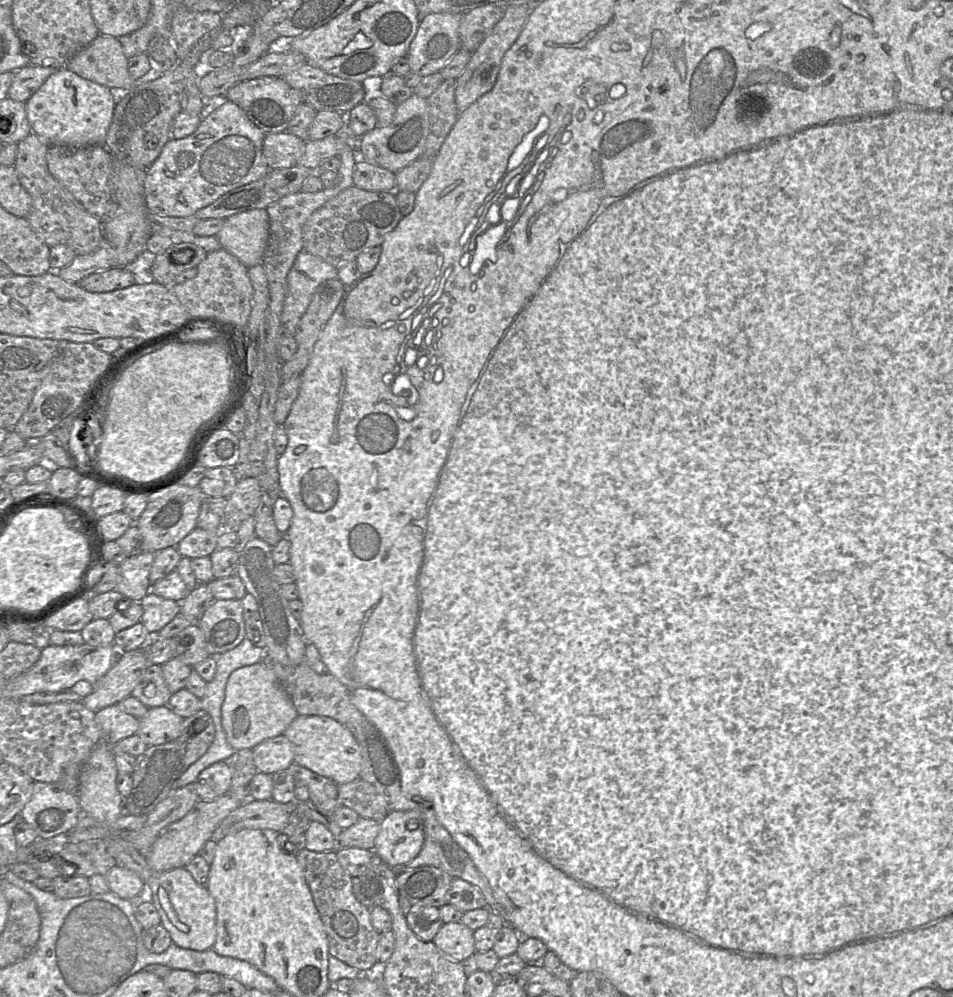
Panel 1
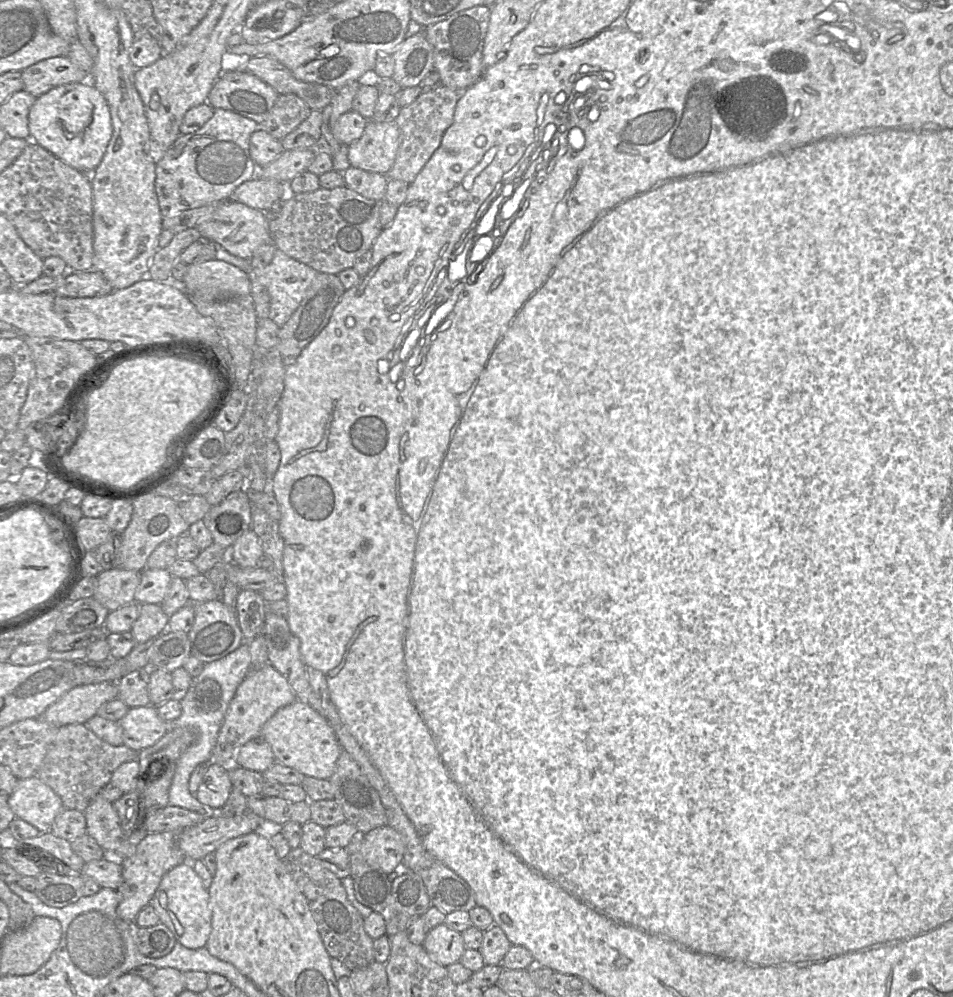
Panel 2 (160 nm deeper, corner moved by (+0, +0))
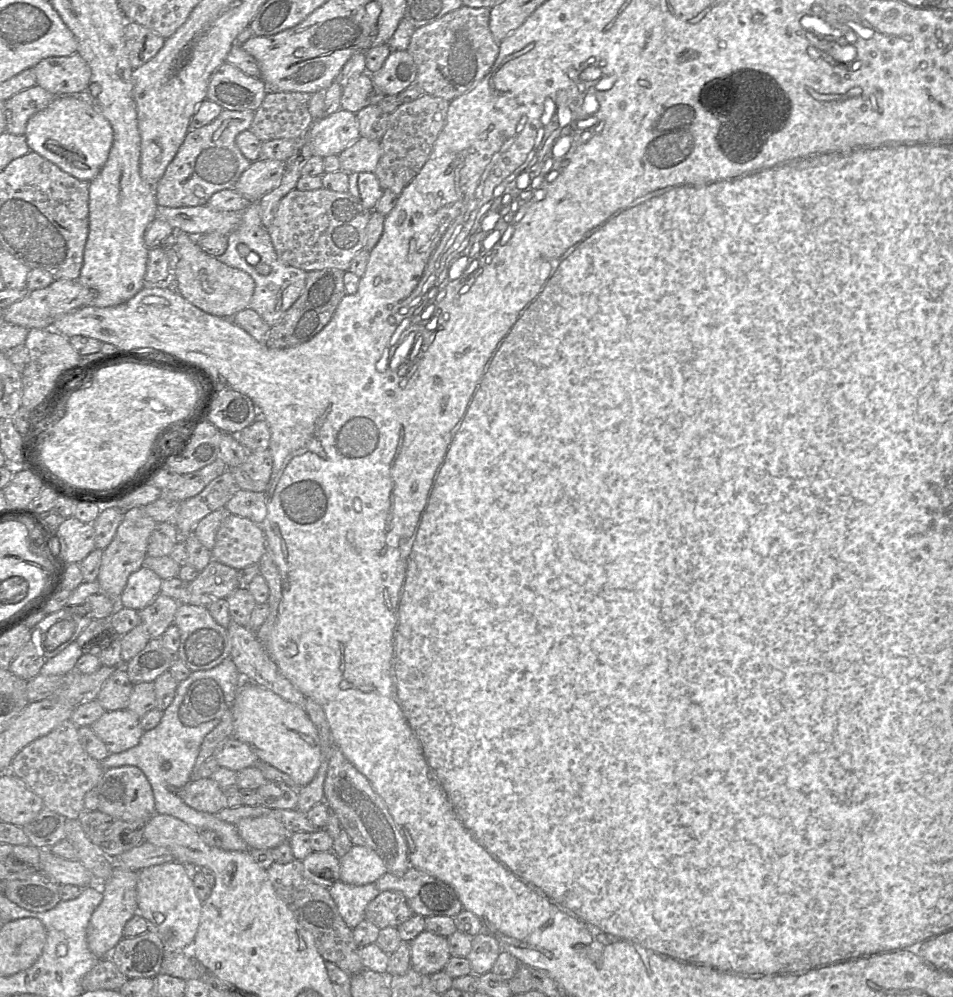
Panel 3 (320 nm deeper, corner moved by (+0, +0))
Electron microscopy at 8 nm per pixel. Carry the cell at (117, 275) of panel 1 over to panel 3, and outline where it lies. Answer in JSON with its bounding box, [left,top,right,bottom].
[3,279,93,329]

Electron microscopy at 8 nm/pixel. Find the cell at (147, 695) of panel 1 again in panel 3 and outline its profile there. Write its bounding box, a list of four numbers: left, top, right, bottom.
[96,666,133,711]

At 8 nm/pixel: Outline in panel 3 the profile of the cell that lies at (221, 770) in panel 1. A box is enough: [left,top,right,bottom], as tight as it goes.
[178,777,227,814]

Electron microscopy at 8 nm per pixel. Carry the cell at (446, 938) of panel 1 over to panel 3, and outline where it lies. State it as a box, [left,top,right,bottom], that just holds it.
[410,930,451,975]

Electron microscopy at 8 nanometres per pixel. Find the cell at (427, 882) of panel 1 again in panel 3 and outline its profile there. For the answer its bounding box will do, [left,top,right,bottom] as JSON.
[365,891,413,929]

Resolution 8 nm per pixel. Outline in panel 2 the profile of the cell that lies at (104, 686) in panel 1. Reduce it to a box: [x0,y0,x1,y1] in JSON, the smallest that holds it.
[38,682,118,727]

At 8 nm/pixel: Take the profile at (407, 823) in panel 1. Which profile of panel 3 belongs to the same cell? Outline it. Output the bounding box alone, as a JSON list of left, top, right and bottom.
[340,845,386,885]

